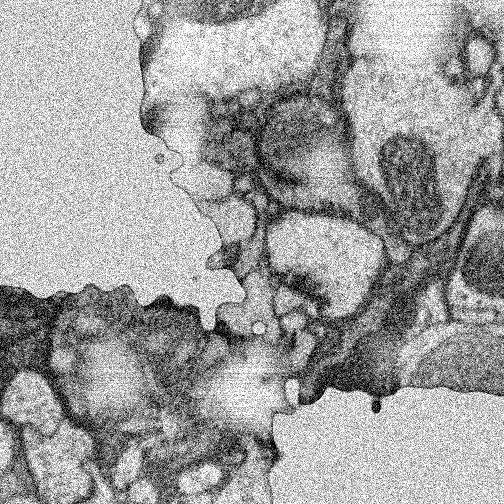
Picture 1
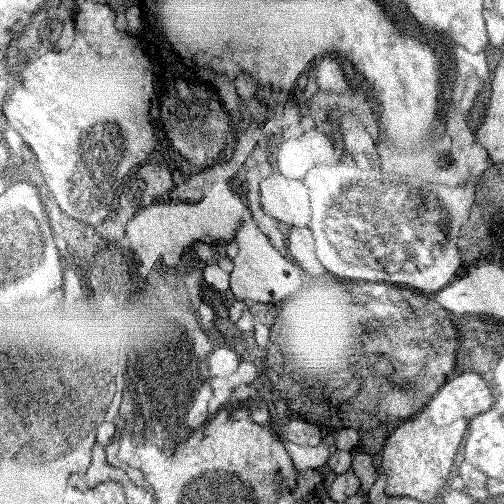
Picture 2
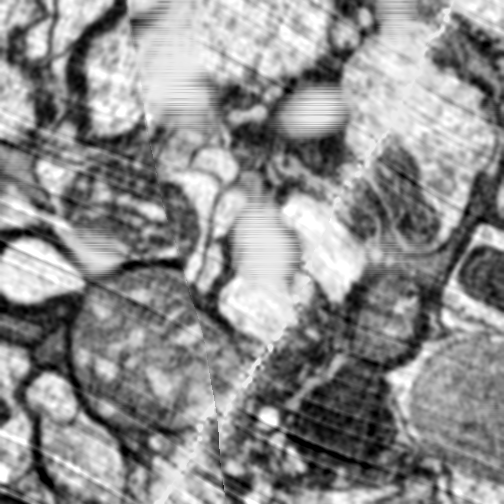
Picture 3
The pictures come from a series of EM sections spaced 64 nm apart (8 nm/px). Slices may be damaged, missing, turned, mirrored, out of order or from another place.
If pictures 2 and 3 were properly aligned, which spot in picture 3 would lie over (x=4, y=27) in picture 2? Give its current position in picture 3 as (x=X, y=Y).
(x=494, y=43)

